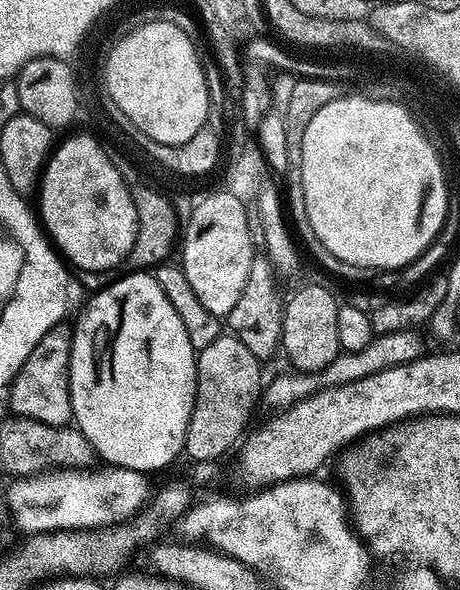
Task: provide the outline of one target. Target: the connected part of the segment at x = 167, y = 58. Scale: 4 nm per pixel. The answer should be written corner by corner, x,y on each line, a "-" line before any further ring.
167,21
149,22
134,29
130,35
124,35
121,40
123,44
113,47
103,64
106,69
107,90
113,96
113,102
129,118
129,122
149,139
169,146
188,142
193,134
204,128
208,123
207,110
213,106
205,90
203,69
197,66
195,44
186,39
189,38

